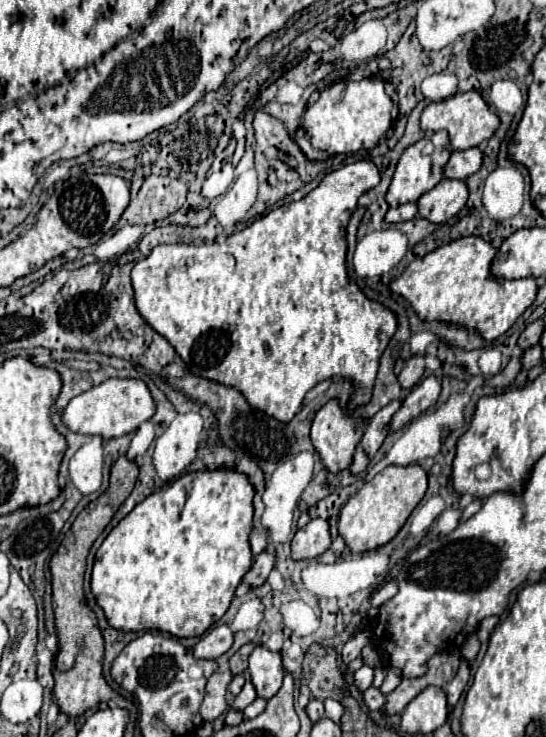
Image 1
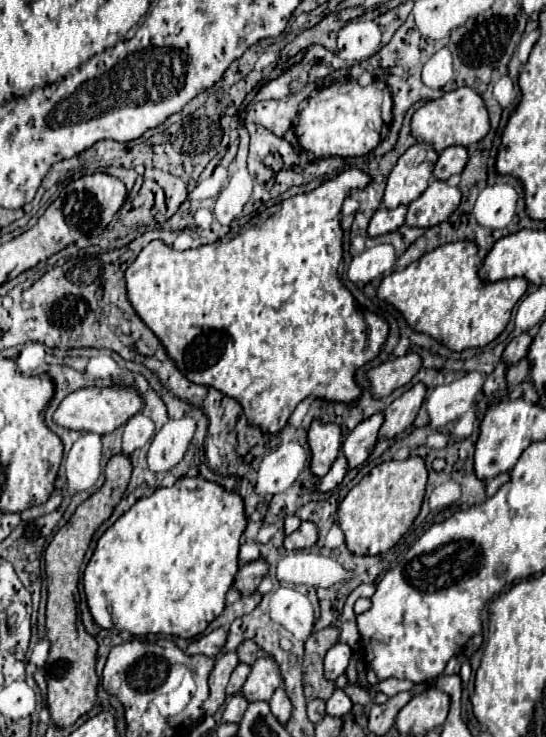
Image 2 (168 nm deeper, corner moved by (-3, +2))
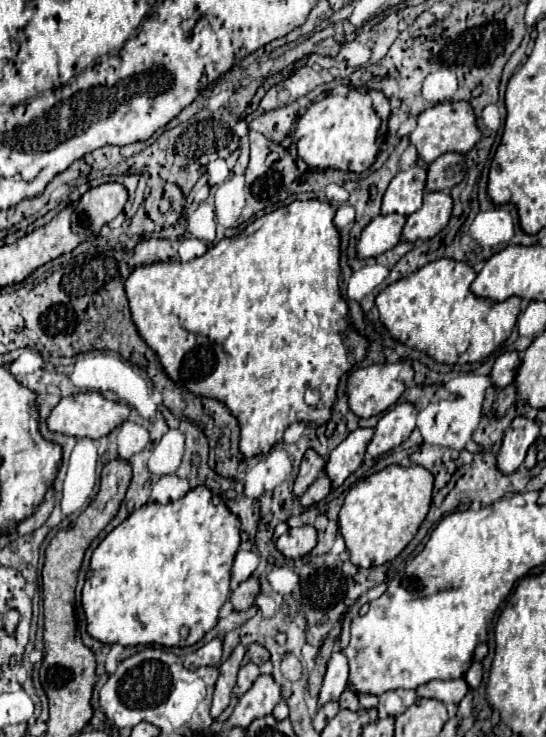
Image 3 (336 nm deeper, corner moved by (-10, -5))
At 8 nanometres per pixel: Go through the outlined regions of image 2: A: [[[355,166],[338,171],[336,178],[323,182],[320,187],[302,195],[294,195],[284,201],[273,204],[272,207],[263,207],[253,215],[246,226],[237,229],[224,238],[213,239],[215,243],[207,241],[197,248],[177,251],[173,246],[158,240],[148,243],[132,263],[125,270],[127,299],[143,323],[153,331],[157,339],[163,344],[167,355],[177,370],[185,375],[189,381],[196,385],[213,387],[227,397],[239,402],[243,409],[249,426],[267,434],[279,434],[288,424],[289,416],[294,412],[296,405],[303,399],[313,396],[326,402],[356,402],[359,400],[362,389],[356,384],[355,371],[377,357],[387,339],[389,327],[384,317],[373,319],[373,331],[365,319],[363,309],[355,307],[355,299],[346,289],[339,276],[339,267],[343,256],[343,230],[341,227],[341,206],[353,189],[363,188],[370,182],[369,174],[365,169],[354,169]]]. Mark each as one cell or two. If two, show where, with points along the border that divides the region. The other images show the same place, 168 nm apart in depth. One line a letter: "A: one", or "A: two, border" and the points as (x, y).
A: one

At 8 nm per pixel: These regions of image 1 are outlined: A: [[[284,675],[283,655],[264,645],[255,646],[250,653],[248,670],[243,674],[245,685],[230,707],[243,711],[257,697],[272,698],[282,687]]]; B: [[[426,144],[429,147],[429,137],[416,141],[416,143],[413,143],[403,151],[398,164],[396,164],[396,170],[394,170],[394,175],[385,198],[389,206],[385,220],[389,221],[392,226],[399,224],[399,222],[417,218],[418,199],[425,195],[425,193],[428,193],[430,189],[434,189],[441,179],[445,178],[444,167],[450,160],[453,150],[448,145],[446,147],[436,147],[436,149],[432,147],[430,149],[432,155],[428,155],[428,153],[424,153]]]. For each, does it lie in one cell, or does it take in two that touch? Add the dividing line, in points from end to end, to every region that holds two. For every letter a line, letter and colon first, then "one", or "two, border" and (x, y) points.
A: two, border (248, 669), (252, 683), (257, 696)
B: two, border (416, 203), (412, 201), (404, 202), (389, 208)

